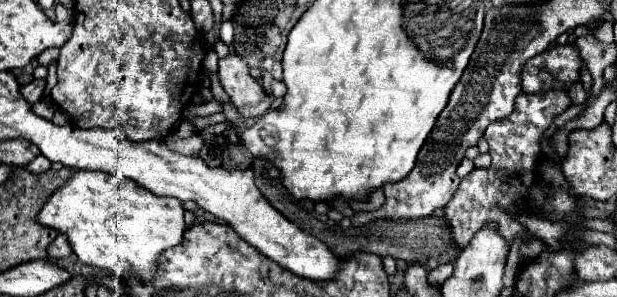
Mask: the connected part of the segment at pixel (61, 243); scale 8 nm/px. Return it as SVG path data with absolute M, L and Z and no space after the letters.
M58 235L50 245L48 245L48 257L50 259L60 259L60 257L68 257L72 251L70 251L70 243L66 239L66 235Z

